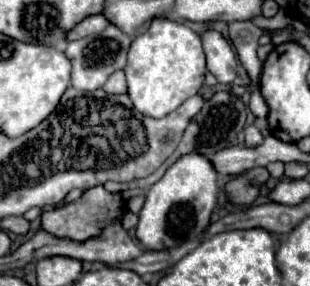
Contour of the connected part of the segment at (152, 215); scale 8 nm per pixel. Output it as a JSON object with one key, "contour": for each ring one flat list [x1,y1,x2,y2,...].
{"contour":[[186,154,178,158,146,194,140,210,140,222,136,226,138,242,144,250,174,250,190,236,202,234,210,222,216,196,218,174,208,158,200,154]]}

